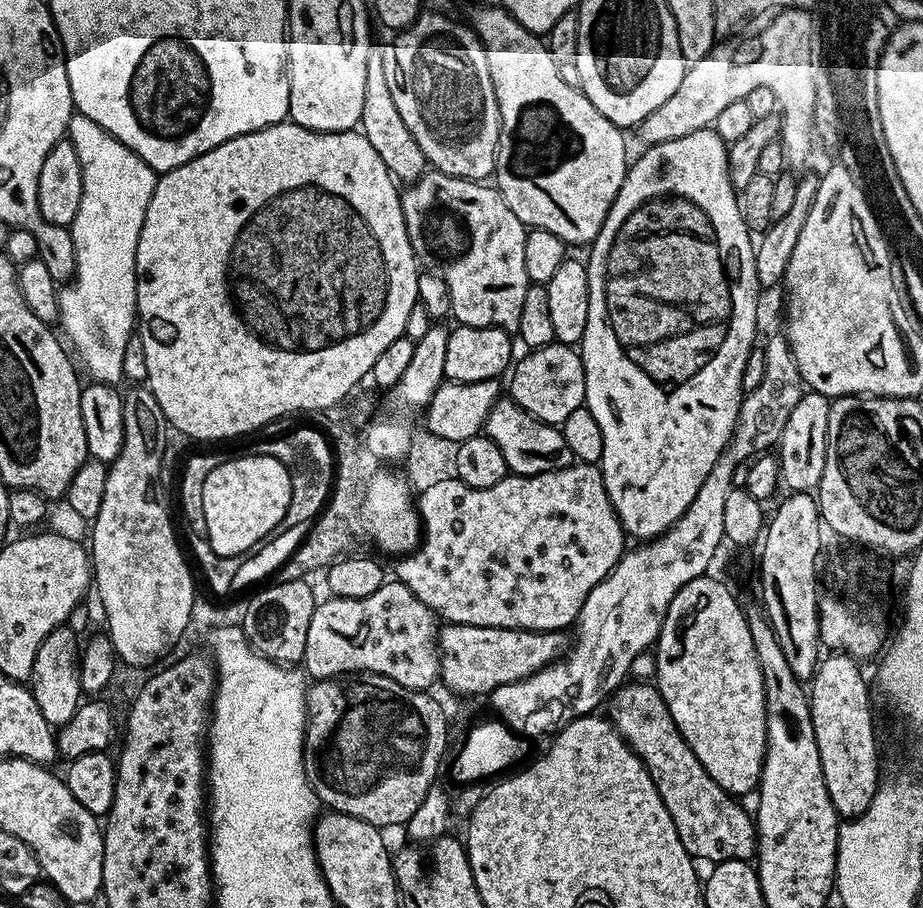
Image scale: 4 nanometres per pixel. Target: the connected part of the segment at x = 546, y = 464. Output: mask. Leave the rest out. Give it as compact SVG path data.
M508 396L499 398L491 408L484 432L502 451L502 456L513 475L533 476L552 472L554 469L567 468L574 460L572 451L565 444L563 431L559 427L542 423L528 411L522 410Z

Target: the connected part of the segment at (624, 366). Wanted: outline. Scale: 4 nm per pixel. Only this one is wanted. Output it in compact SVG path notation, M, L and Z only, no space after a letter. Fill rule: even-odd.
M711 127L699 129L682 138L662 142L643 149L644 156L635 157L628 169L602 230L587 249L588 289L590 310L582 341L582 359L586 394L584 402L602 430L602 458L598 465L604 476L604 485L610 494L610 502L620 519L625 533L632 532L640 542L647 542L654 536L661 536L674 522L686 514L690 502L698 494L710 466L718 462L724 448L732 441L736 423L740 418L740 403L744 401L744 371L748 356L754 351L756 340L756 315L760 312L762 289L756 273L756 250L753 233L749 232L740 213L740 197L732 187L728 173L728 145Z

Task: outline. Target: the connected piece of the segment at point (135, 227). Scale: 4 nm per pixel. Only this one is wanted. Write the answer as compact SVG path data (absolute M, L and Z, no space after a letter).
M73 114L68 123L67 140L78 154L82 166L82 202L78 202L78 214L70 225L76 275L67 286L59 289L59 327L64 327L63 335L72 339L71 347L80 351L79 363L98 384L119 385L124 380L122 354L129 338L134 334L136 318L136 251L138 234L142 234L142 222L146 222L146 206L154 194L158 179L156 169L149 166L134 150L130 150L118 138L114 138L98 122Z

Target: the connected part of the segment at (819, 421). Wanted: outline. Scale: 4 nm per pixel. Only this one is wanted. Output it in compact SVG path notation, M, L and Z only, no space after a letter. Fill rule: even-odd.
M805 391L803 398L794 406L790 418L786 421L786 430L782 430L778 445L780 458L780 478L783 487L789 493L815 493L822 482L822 470L826 470L826 450L828 449L828 427L830 426L830 400L821 392Z

